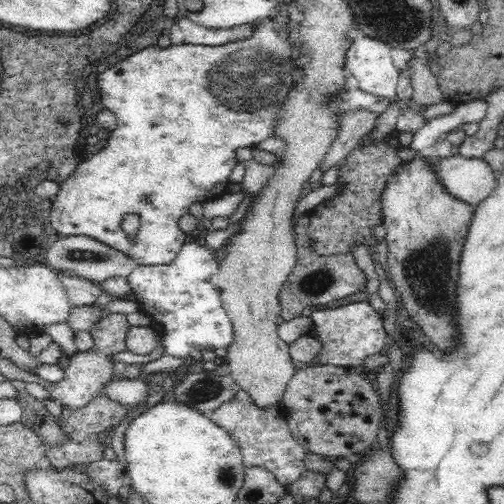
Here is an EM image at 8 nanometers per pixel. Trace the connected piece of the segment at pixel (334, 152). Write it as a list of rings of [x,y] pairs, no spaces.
[[[355,110],[344,113],[338,122],[336,138],[331,142],[331,148],[324,156],[318,168],[322,174],[344,160],[359,145],[359,142],[375,127],[377,116],[368,110]]]

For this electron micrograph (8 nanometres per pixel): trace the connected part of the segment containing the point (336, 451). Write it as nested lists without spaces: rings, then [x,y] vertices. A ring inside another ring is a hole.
[[[314,364],[298,367],[286,387],[282,399],[282,414],[300,446],[321,457],[342,459],[366,450],[374,442],[382,418],[382,404],[377,390],[368,383],[368,379],[364,379],[364,375],[359,370],[341,366]]]

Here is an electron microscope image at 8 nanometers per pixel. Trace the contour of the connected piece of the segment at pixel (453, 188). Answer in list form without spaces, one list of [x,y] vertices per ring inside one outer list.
[[[410,146],[404,147],[404,150],[400,152],[400,159],[402,159],[404,163],[412,162],[414,158],[426,158],[426,163],[434,169],[434,173],[436,173],[436,177],[438,177],[438,183],[446,189],[446,192],[452,195],[452,197],[470,205],[474,210],[476,210],[479,203],[481,203],[497,185],[497,174],[490,168],[490,165],[482,159],[465,158],[462,155],[450,156],[449,158],[433,157],[414,151]]]

